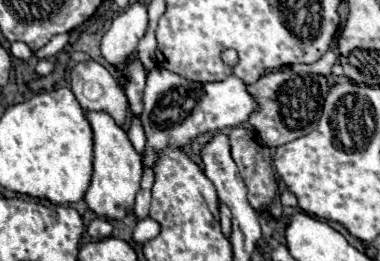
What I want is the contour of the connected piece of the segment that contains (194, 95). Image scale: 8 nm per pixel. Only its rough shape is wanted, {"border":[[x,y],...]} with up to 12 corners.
{"border":[[152,68],[134,216],[148,218],[158,150],[248,122],[258,104],[228,76],[196,84]]}

